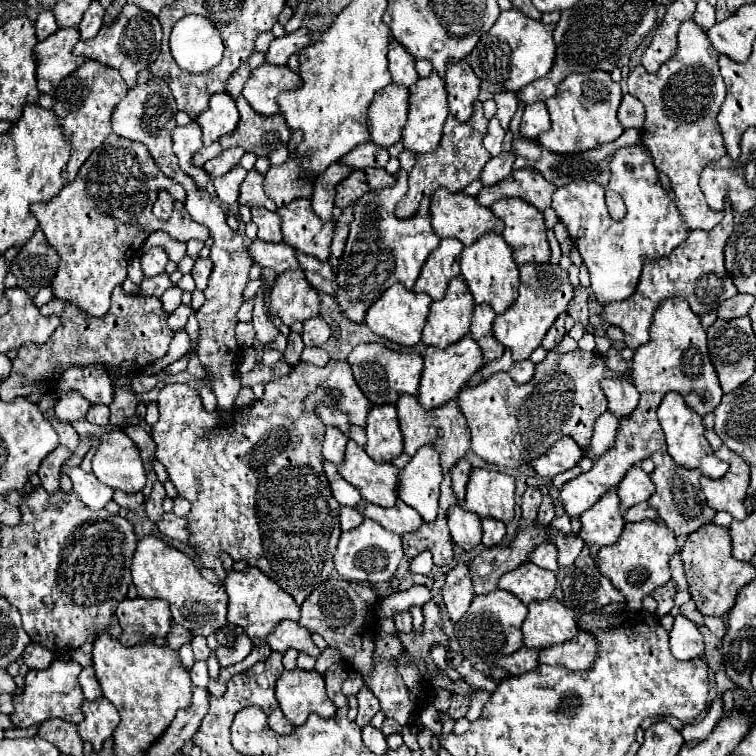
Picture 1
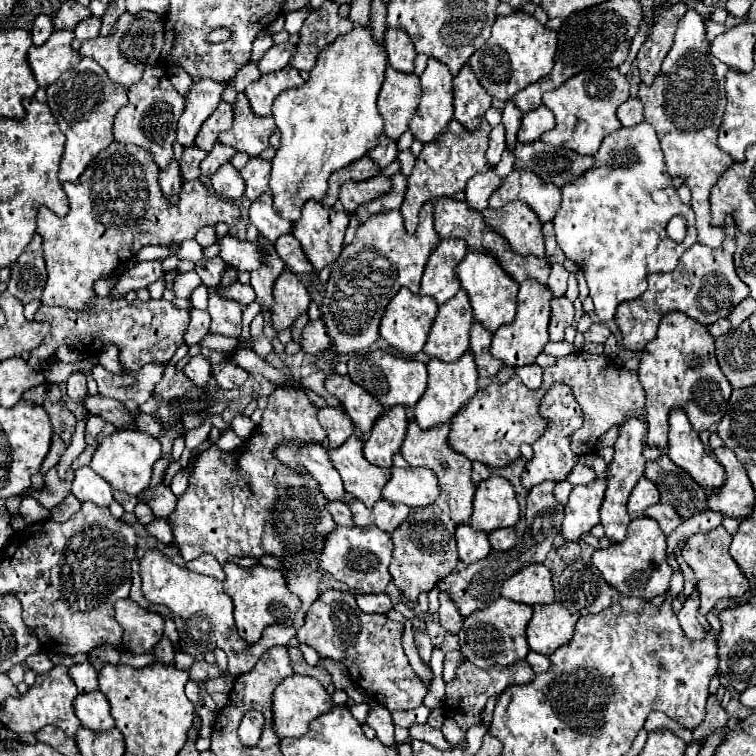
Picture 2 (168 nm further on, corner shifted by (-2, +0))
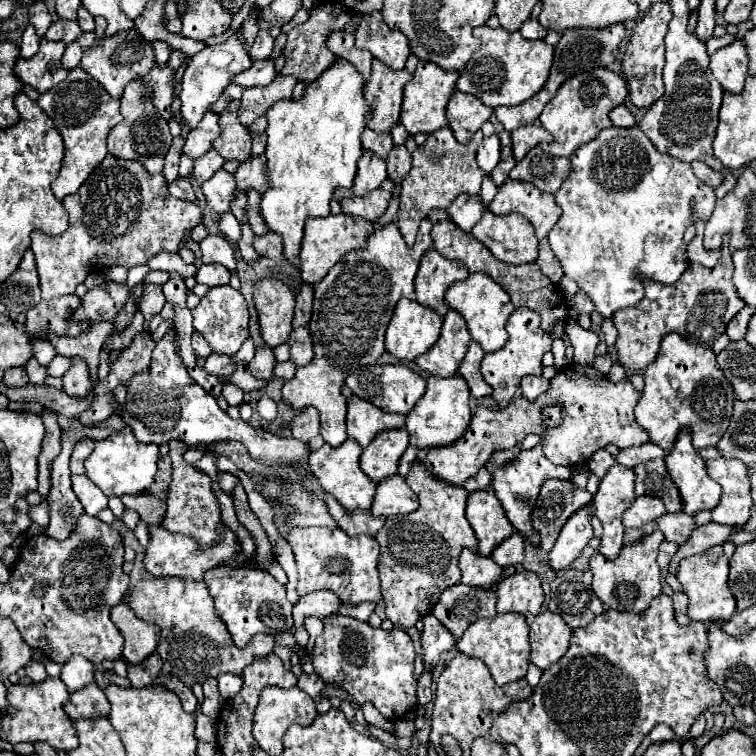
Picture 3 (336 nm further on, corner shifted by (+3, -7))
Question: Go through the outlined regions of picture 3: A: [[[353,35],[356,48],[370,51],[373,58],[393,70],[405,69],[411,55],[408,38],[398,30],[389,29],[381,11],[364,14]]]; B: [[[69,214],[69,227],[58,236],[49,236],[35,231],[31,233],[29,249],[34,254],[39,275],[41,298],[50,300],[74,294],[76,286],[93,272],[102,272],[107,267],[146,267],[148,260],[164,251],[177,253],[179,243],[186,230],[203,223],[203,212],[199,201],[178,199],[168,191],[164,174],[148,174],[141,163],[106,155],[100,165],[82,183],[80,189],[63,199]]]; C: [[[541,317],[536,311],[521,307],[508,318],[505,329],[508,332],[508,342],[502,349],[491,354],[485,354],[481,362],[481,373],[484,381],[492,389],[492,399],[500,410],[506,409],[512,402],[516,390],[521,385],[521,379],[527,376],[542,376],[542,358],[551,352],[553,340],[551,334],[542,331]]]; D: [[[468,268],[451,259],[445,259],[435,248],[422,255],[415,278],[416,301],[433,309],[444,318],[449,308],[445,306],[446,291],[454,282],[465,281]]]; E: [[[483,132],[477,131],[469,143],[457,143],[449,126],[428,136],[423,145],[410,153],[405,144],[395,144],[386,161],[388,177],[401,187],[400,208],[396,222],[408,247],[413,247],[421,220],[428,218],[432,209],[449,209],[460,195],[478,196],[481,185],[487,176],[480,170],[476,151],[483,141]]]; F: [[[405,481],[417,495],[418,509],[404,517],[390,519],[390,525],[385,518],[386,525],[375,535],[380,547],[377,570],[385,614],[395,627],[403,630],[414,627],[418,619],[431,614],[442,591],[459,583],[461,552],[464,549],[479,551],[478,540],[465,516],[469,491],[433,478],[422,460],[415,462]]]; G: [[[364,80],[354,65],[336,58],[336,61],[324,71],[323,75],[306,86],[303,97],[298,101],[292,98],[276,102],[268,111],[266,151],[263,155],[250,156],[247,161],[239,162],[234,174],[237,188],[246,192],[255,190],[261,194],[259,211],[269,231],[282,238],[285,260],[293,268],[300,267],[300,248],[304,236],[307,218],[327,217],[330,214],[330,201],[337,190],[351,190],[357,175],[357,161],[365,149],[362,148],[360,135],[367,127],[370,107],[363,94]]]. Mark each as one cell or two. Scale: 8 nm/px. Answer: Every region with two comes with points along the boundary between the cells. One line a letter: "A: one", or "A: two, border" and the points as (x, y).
A: one
B: one
C: one
D: one
E: two, border (411, 153), (410, 167), (401, 179), (400, 186)
F: one
G: two, border (264, 155), (268, 187), (262, 194)

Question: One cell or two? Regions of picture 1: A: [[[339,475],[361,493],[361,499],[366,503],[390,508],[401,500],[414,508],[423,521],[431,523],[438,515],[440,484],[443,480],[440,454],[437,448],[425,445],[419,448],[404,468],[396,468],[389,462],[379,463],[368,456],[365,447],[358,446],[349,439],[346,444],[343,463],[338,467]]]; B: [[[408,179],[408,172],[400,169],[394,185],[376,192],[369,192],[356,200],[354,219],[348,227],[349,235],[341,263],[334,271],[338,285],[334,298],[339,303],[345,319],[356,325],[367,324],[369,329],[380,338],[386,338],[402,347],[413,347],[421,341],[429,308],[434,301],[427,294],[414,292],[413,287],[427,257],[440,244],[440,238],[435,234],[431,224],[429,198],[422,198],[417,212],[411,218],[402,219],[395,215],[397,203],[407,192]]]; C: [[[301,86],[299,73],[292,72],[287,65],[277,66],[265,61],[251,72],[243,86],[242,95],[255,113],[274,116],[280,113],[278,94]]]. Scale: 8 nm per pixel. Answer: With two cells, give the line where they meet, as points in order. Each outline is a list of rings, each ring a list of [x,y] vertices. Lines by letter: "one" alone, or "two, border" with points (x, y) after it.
A: two, border (400, 469), (397, 483), (398, 499)
B: two, border (412, 290), (401, 283), (394, 283), (366, 310), (364, 322)
C: one

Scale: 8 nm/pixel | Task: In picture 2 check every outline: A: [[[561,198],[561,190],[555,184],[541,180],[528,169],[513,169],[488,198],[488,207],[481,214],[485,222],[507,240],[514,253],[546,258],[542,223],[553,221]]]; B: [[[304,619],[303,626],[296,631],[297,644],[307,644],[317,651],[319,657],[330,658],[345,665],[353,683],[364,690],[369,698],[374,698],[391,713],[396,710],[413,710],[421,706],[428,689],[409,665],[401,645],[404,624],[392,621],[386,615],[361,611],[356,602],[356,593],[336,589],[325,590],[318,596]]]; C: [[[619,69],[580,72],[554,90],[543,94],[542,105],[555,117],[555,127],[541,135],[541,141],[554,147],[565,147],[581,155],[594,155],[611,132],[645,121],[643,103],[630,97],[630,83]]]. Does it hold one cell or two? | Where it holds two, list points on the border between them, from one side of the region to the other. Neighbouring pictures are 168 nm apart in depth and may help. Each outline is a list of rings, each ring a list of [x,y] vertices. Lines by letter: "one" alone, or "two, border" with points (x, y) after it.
A: two, border (487, 207), (497, 208), (508, 201), (520, 200), (532, 210), (541, 223)
B: one
C: two, border (629, 98), (625, 99), (616, 108), (615, 115), (622, 126)

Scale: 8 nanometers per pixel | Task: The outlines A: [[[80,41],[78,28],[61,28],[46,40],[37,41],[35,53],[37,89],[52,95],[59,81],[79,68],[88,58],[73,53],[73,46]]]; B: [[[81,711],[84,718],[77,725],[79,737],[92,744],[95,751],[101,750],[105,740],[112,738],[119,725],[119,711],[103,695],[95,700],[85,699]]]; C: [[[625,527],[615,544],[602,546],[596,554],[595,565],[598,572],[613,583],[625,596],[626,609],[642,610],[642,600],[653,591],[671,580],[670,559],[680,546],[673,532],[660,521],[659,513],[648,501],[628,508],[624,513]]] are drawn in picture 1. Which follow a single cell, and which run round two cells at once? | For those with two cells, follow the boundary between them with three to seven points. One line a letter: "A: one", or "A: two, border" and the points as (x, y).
A: one
B: one
C: two, border (659, 521), (646, 518), (625, 523)

